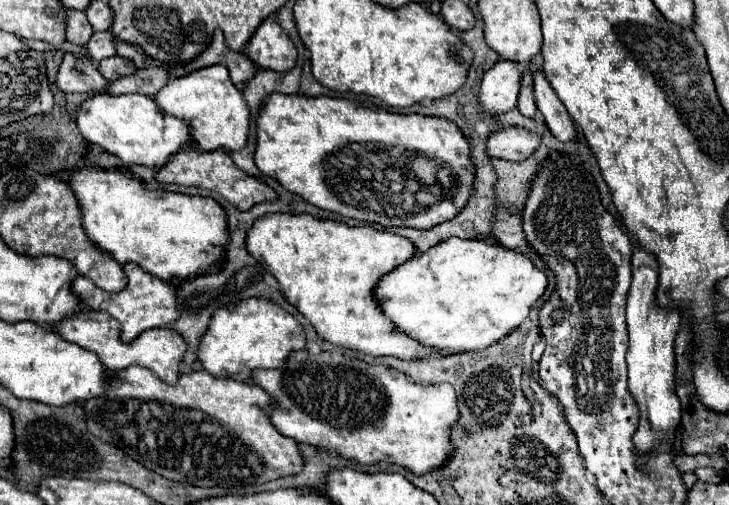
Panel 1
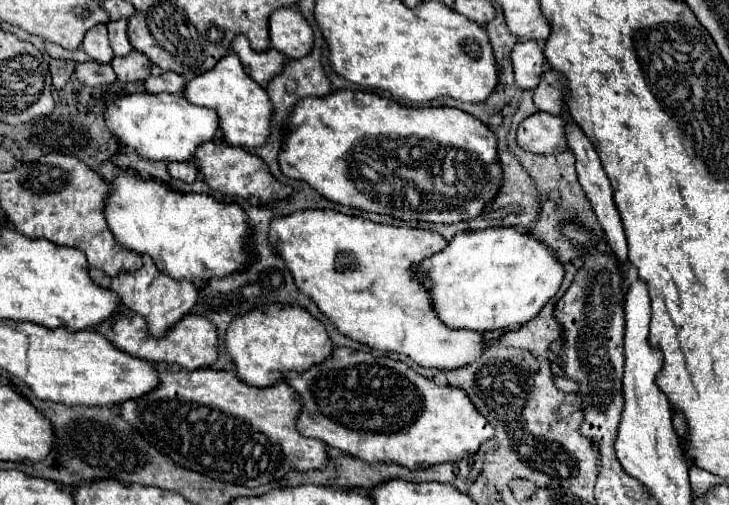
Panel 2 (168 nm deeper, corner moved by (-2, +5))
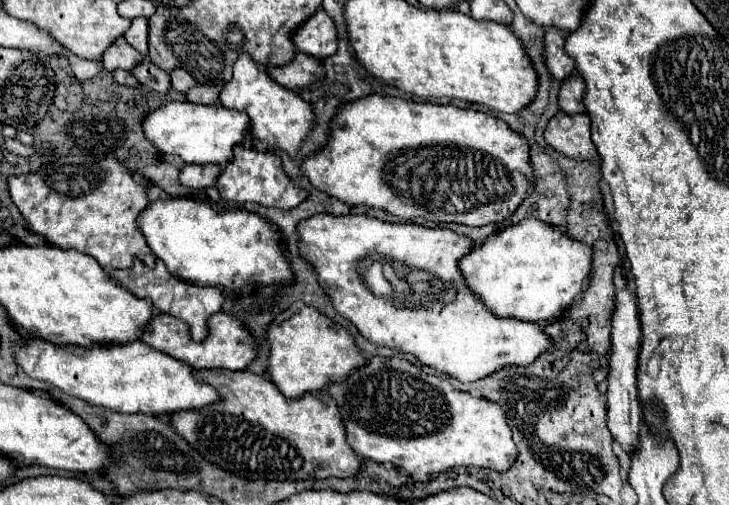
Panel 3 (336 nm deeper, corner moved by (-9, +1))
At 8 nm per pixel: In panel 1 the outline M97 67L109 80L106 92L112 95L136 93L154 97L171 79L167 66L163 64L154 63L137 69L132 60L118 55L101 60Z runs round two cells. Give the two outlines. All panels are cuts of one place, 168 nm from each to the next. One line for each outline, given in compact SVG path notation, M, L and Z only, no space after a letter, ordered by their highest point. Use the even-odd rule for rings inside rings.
M118 55L101 60L97 64L97 67L98 71L104 78L108 79L109 82L117 80L117 78L121 78L122 76L134 74L137 69L132 60Z
M163 64L147 65L147 68L136 69L134 74L122 76L107 86L107 93L112 95L142 94L154 97L171 79L167 66Z

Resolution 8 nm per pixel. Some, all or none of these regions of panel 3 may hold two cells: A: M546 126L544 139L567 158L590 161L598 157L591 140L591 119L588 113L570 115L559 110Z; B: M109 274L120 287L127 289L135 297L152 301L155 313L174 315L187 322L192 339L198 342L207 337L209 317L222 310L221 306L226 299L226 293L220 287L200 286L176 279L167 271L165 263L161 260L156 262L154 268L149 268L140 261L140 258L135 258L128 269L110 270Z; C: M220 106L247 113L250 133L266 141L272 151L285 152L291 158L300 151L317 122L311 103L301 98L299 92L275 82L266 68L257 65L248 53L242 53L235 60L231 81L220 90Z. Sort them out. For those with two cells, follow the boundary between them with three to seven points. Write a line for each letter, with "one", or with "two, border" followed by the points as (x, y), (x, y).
A: one
B: one
C: one

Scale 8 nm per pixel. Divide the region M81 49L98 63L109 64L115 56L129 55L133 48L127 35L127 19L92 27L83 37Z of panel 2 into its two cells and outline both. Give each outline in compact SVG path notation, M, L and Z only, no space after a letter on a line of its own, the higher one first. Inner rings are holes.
M122 18L116 21L109 21L107 29L114 56L129 55L133 48L127 35L127 19Z
M99 24L88 30L83 37L81 49L98 63L111 63L115 56L108 38L107 24Z

